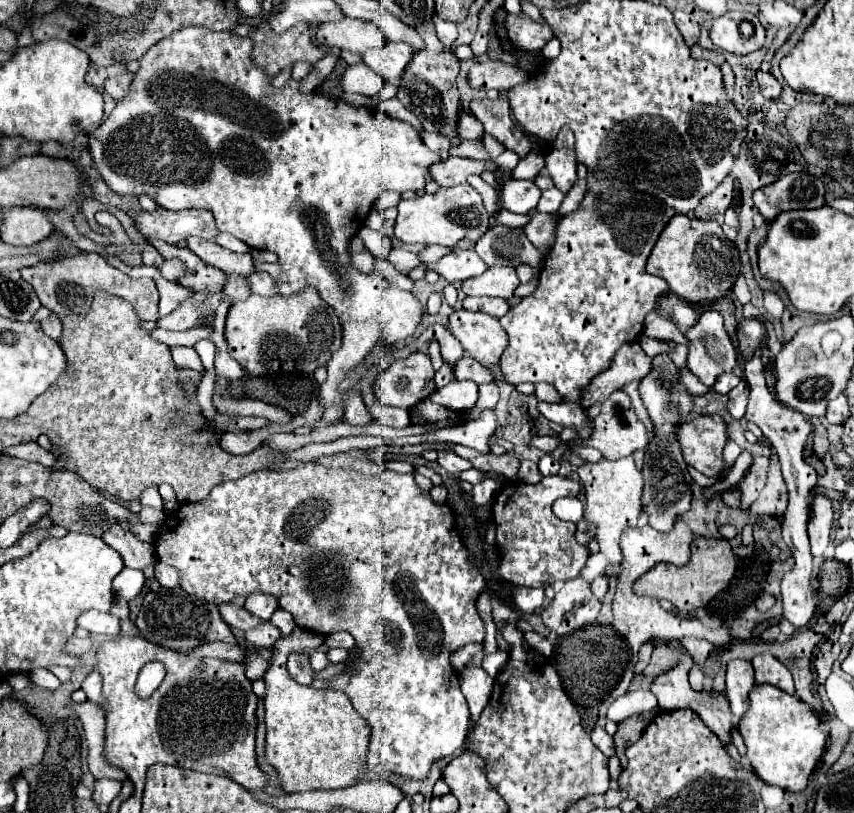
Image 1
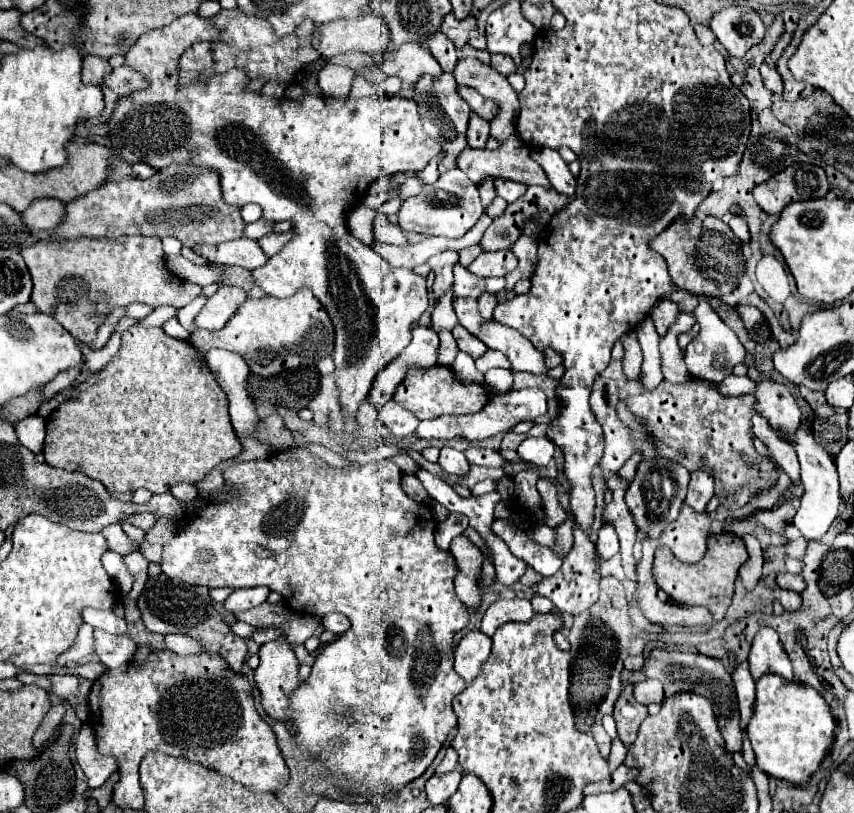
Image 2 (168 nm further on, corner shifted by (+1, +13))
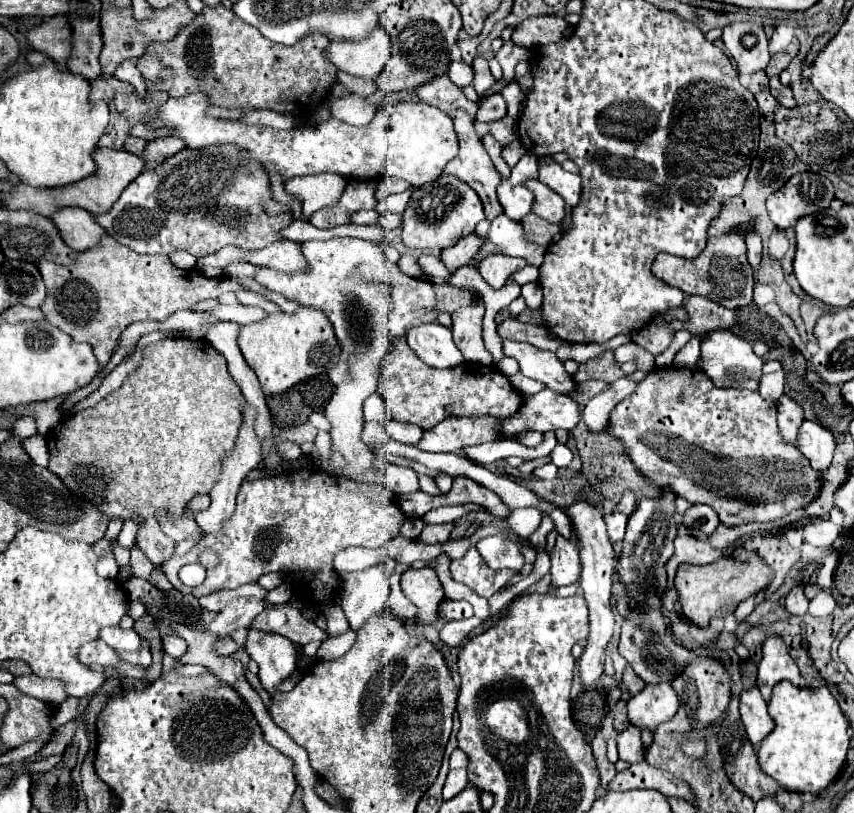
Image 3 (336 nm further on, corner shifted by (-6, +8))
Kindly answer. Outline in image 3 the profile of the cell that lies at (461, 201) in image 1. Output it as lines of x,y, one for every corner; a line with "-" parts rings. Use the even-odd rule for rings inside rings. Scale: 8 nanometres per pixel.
440,175
434,183
422,185
412,193
404,211
402,241
408,249
446,249
470,235
482,219
484,209
476,191
452,175

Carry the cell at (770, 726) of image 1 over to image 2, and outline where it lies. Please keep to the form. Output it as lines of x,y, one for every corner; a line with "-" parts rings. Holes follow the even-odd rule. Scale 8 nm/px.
765,674
757,680
755,716
747,726
747,736
757,766
765,774
795,786
809,782
835,742
835,728
837,724
829,704
813,686
791,682
777,674

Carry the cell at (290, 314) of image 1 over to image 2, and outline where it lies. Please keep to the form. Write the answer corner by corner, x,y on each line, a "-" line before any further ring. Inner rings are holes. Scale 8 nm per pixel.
301,288
289,298
247,298
247,302
221,330
197,330
191,334
189,342
201,354
211,348
225,348
237,352
239,356
243,356
255,376
269,378
283,370
315,366
321,358
333,352
335,334
321,302
317,302
309,288

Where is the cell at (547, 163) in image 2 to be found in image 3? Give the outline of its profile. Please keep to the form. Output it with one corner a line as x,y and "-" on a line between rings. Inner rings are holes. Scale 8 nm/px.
552,157
538,159
538,179
556,191
566,201
566,205
576,207
580,201
580,175
564,171

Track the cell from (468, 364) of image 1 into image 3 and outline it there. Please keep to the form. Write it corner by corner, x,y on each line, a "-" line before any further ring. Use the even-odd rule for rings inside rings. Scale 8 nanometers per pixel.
474,303
452,313
452,335
466,361
490,365
492,355
486,351
482,341
484,309
484,303

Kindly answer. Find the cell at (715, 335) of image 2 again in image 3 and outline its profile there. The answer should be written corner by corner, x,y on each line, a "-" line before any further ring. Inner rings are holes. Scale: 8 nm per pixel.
716,329
702,339
700,345
700,369
712,379
716,387
734,387
734,389
758,389
762,377
762,359
754,355
752,345
742,337
734,335
730,329

